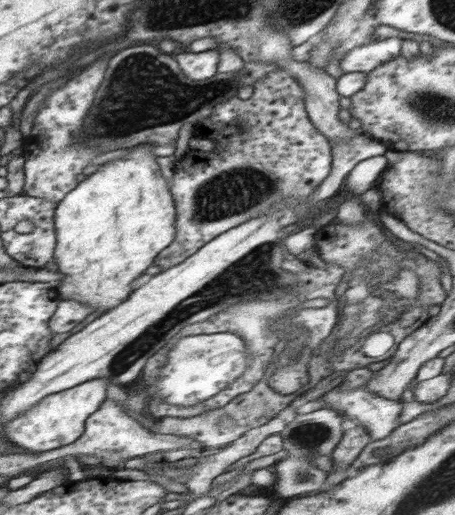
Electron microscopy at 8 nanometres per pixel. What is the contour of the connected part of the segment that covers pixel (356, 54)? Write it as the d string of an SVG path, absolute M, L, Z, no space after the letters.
M395 37L375 40L355 47L339 59L339 68L343 74L351 72L368 73L371 69L385 64L385 61L400 55L401 43L403 40Z

